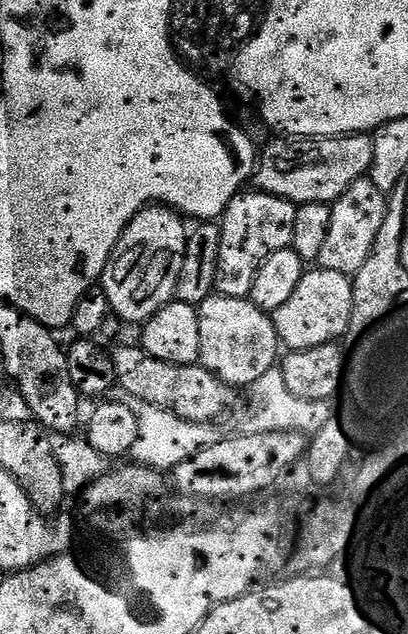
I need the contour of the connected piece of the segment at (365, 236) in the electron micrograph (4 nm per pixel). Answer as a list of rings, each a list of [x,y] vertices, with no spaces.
[[[366,177],[355,181],[355,185],[351,185],[351,189],[347,189],[347,193],[343,193],[343,197],[332,204],[332,208],[331,229],[317,263],[322,271],[334,271],[352,277],[359,273],[359,269],[363,269],[363,265],[367,265],[367,257],[371,257],[375,237],[379,237],[379,229],[383,229],[389,201],[387,195]]]

